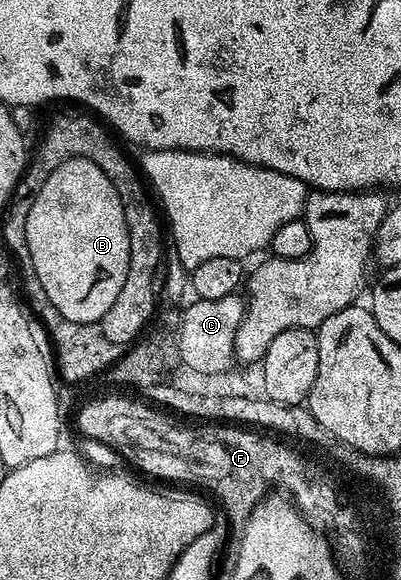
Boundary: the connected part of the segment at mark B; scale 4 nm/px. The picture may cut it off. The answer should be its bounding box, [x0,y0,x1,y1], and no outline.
[25,156,130,324]

